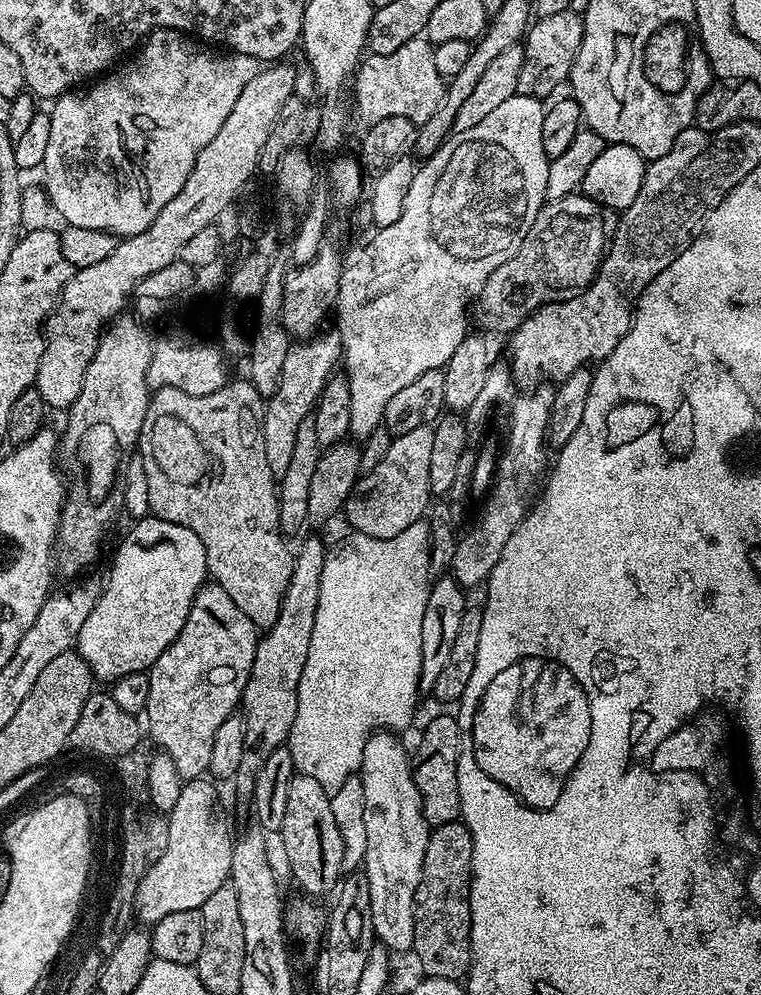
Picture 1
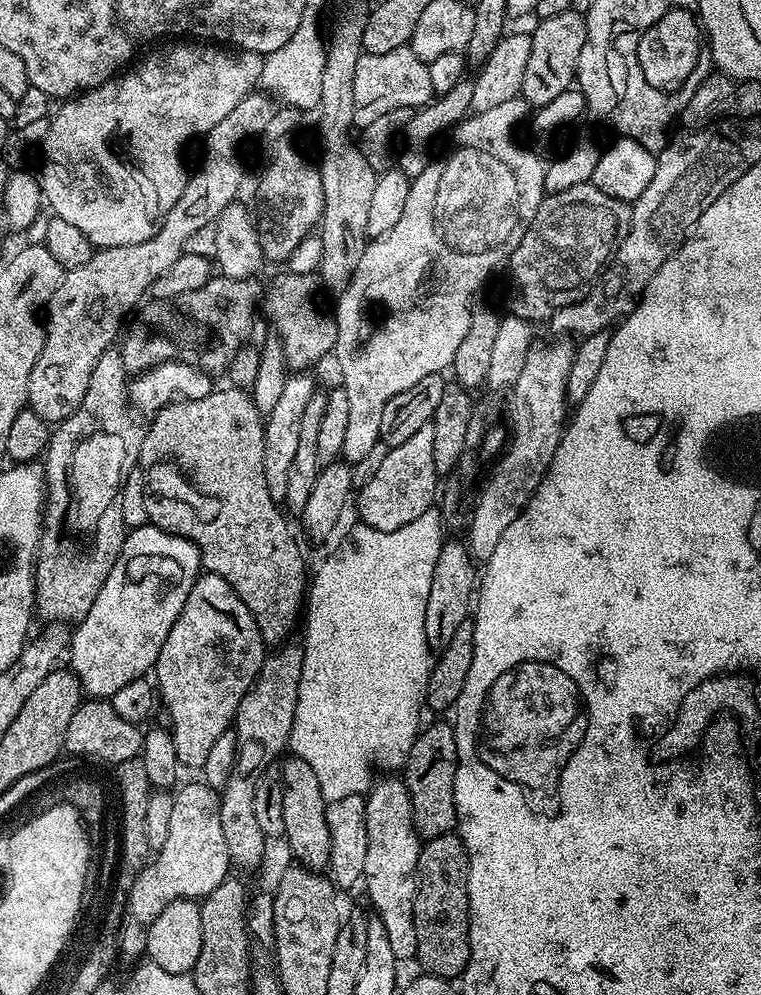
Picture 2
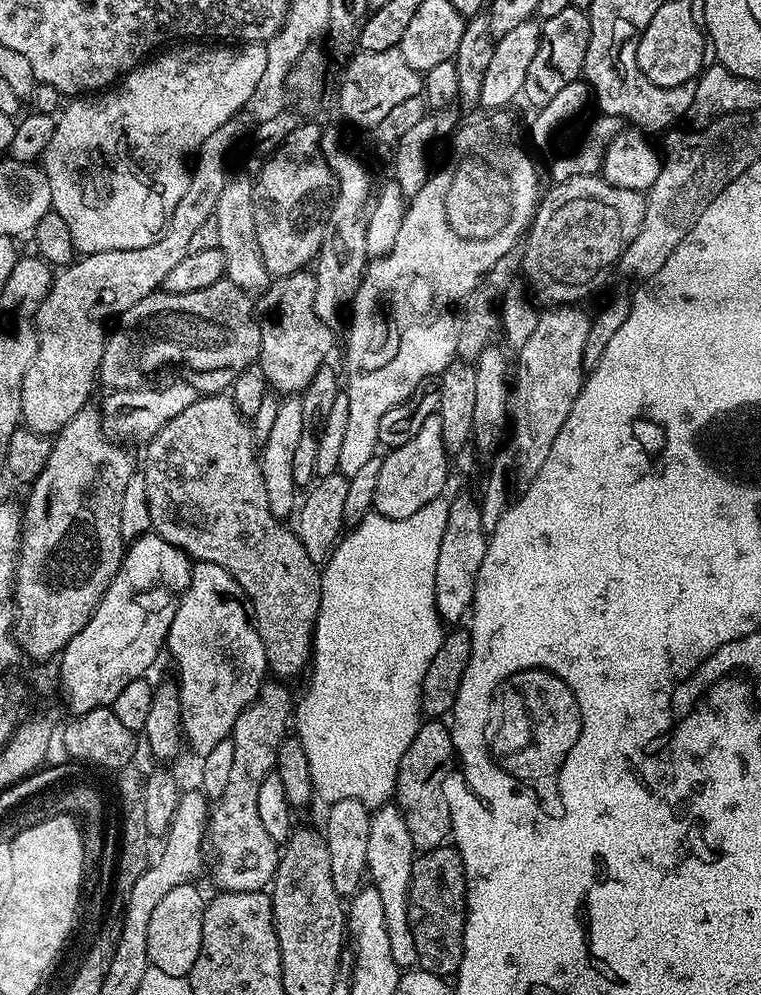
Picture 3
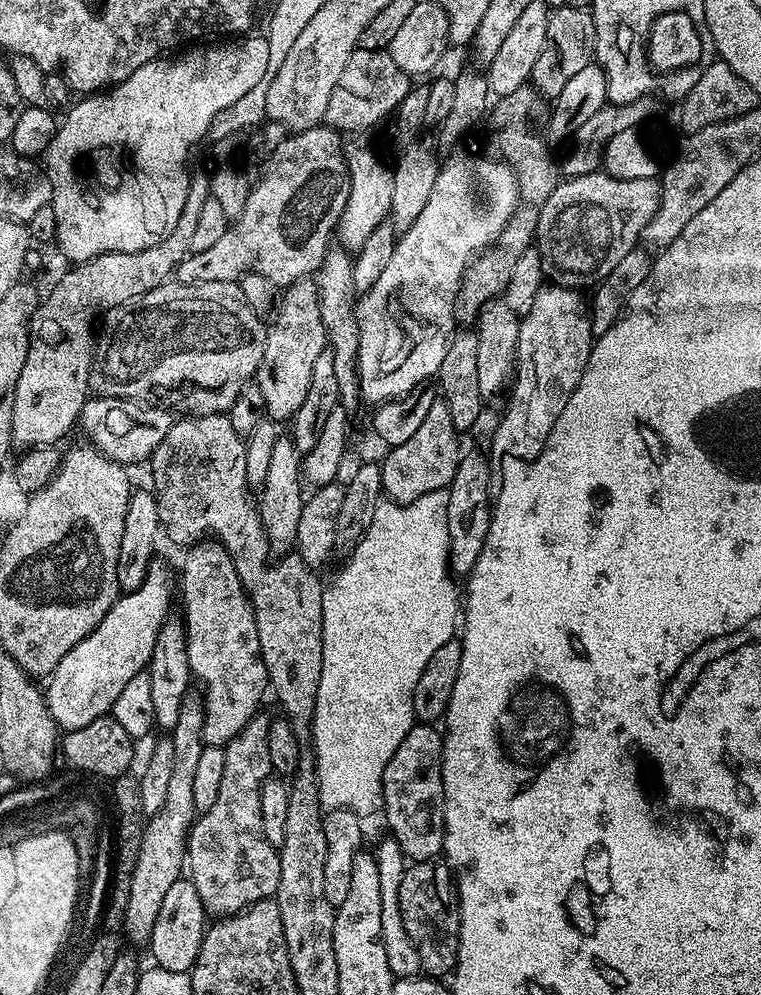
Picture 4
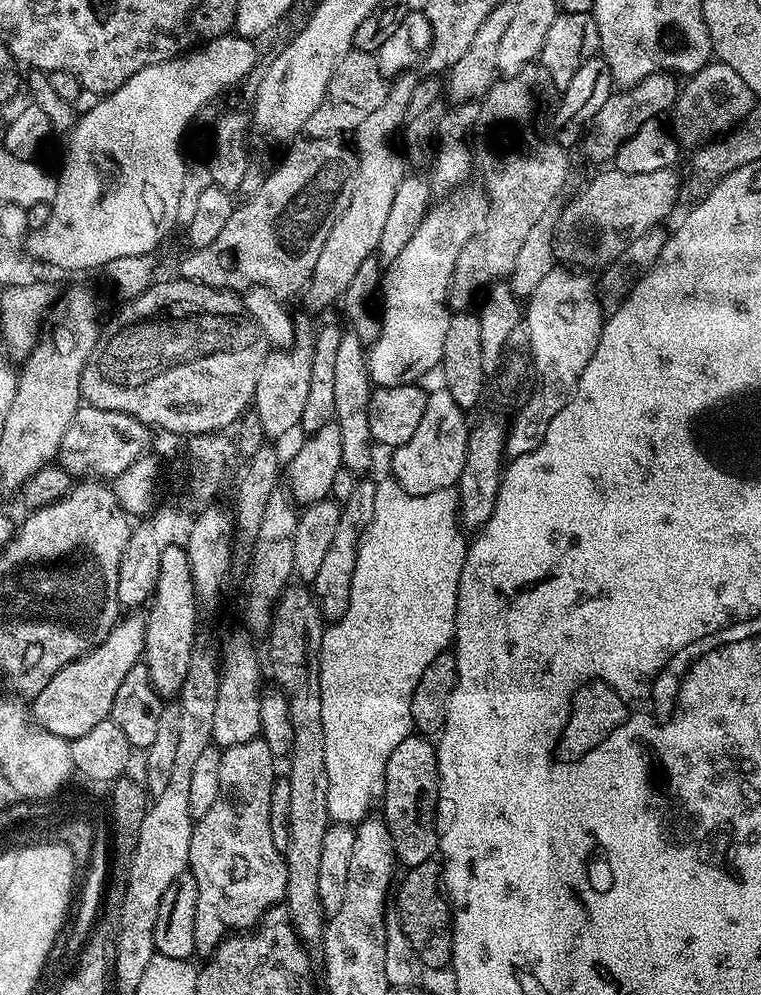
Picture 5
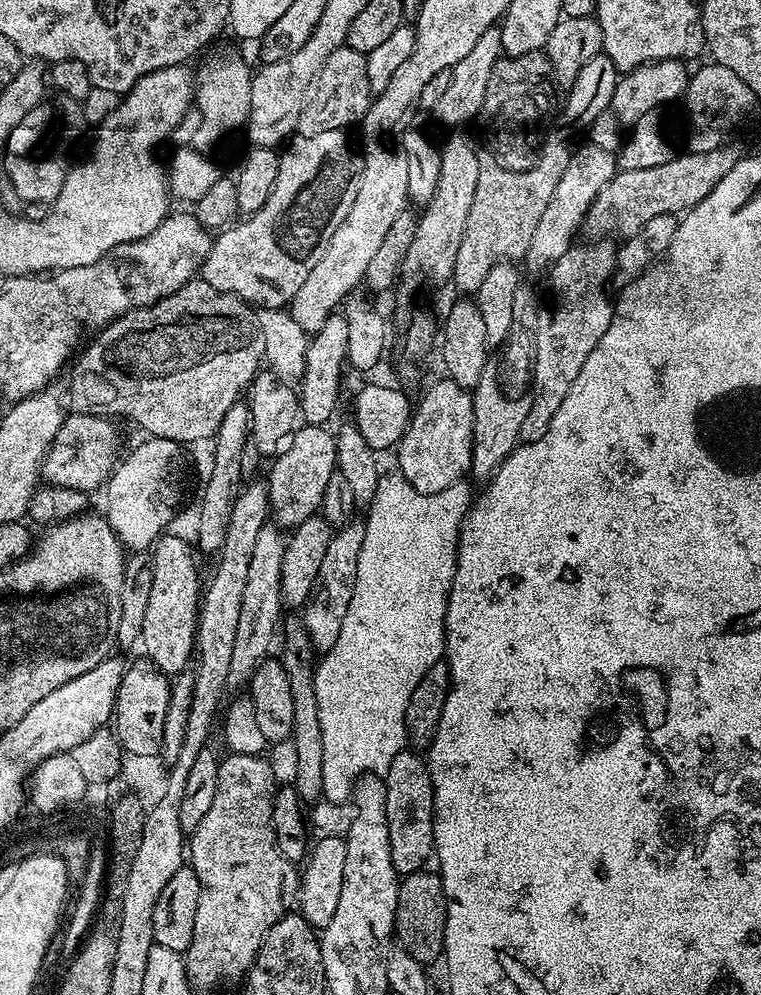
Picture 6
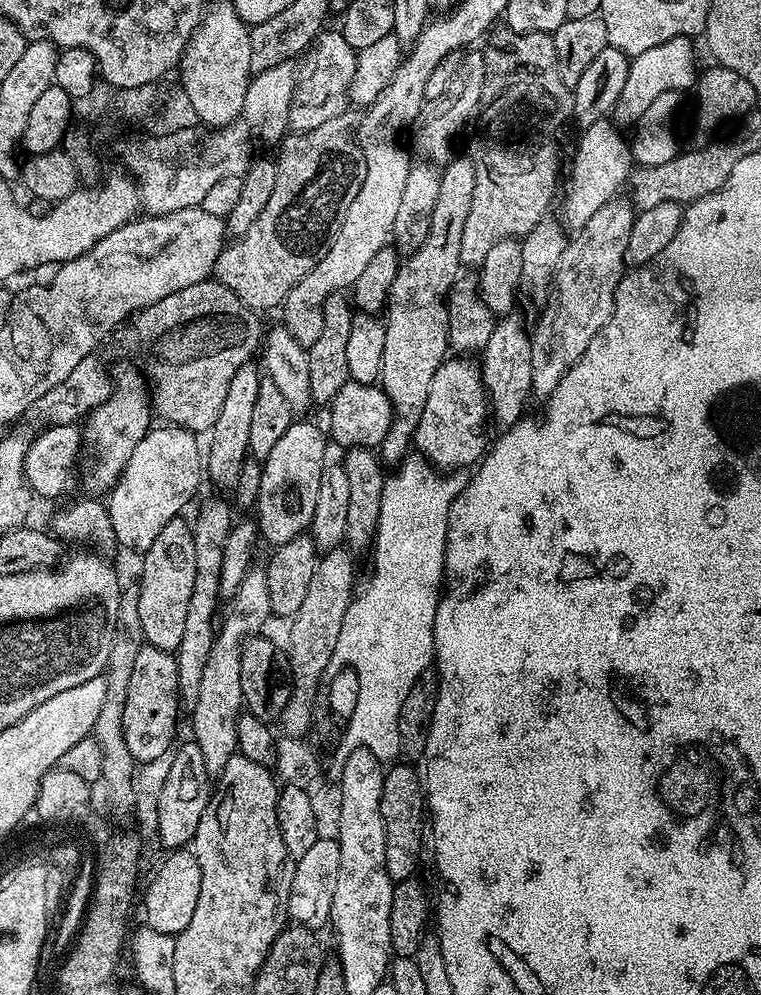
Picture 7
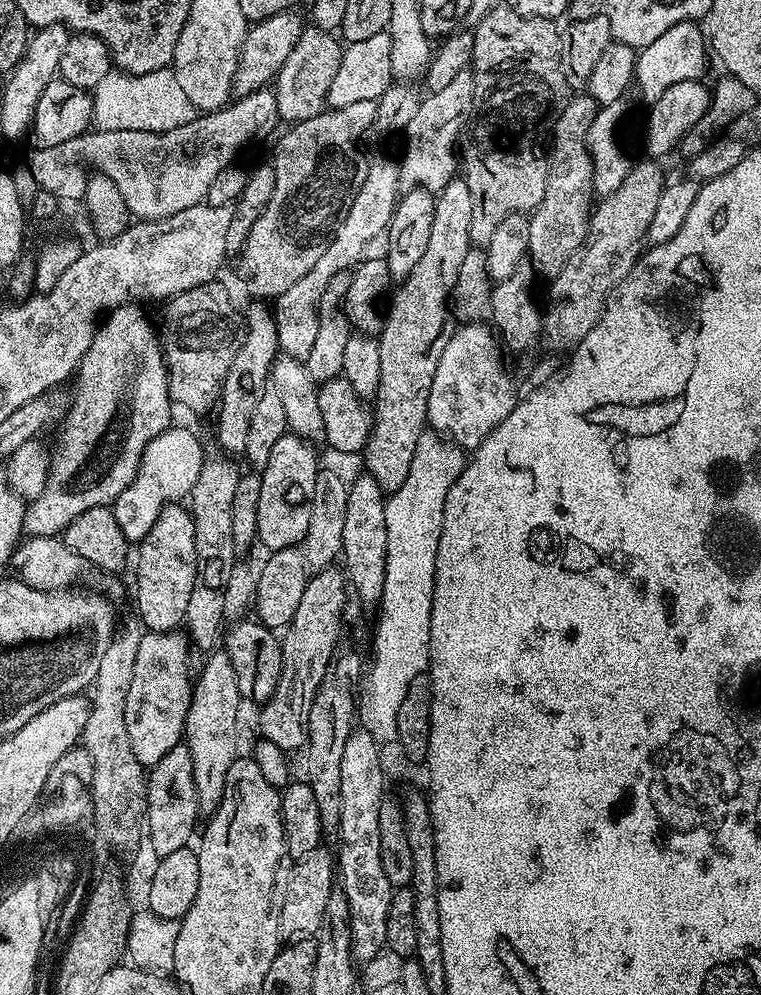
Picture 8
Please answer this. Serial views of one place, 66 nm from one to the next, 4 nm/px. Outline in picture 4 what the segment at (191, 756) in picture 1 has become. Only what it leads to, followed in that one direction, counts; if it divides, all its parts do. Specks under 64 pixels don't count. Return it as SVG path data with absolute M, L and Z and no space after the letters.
M205 538L198 544L191 545L187 549L188 552L184 556L184 569L178 572L178 592L184 595L184 613L182 619L184 629L186 630L186 654L190 658L190 670L192 671L195 683L204 687L202 691L202 699L204 701L204 742L209 748L223 748L225 744L232 741L234 737L240 733L244 727L250 723L252 717L261 711L260 699L263 698L264 692L269 691L270 685L268 675L266 674L266 666L262 662L262 654L258 646L258 626L256 619L252 613L252 601L248 599L248 593L245 592L242 582L238 578L238 570L234 570L234 562L230 558L228 552L215 539Z

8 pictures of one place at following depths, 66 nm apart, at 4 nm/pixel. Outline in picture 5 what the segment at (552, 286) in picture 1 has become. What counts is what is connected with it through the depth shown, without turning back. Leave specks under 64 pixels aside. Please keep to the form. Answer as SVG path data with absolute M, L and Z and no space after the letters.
M667 168L654 174L626 174L600 170L569 202L554 228L554 247L565 265L580 270L603 270L616 260L646 230L663 225L680 196L679 171Z

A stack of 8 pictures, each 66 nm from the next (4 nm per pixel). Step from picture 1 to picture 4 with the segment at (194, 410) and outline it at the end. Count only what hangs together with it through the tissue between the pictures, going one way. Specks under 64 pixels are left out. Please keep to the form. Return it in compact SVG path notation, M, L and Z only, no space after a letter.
M192 414L189 420L177 419L172 425L172 429L166 434L166 438L162 438L159 446L152 451L150 457L150 465L152 464L152 484L151 487L156 493L156 505L158 506L158 518L160 519L160 527L165 537L169 536L176 544L184 544L183 546L191 546L200 543L205 538L215 538L218 543L227 550L230 558L234 562L234 570L238 570L238 578L242 582L245 592L248 593L248 599L252 601L252 613L256 619L258 626L258 646L262 654L262 662L266 666L266 674L270 685L271 695L276 695L278 703L284 707L283 715L286 717L288 725L294 730L294 734L298 738L298 742L302 746L308 746L312 743L312 719L314 718L314 706L316 705L316 695L318 694L318 678L322 674L322 598L324 597L325 585L320 584L320 580L315 571L308 567L306 562L302 562L299 554L284 554L279 557L277 564L271 564L268 561L268 552L270 553L270 545L268 543L268 535L260 521L260 509L257 501L248 491L250 485L246 478L246 440L239 437L231 426L229 417L224 414L214 416L202 416Z

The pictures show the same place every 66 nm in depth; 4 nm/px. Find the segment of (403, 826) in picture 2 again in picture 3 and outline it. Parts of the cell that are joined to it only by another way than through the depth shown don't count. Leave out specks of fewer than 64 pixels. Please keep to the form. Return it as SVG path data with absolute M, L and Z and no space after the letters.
M395 803L381 804L371 813L370 834L366 842L367 879L382 898L382 910L386 913L386 934L390 934L390 954L402 970L417 967L418 946L414 946L414 934L408 921L408 891L412 881L412 862L418 851L411 842L404 814Z

